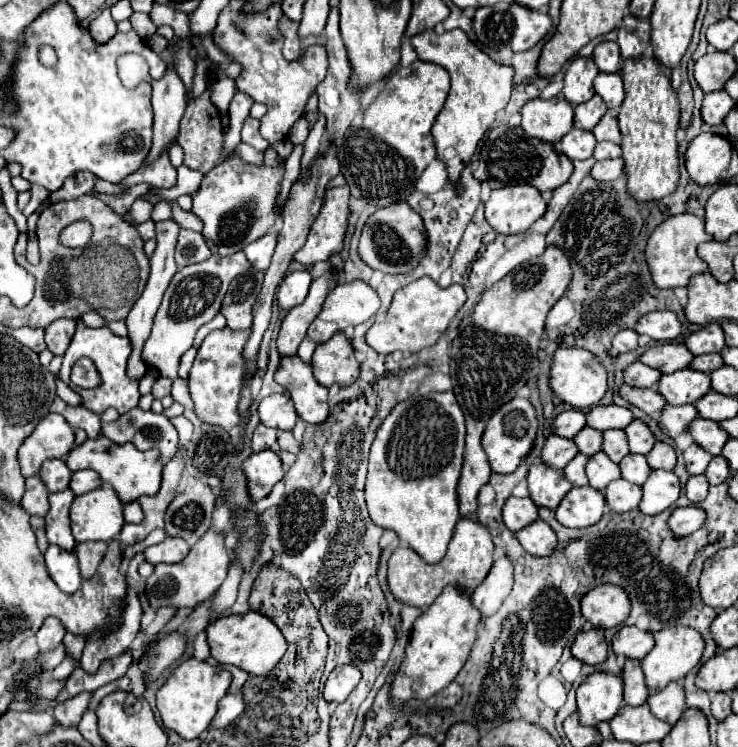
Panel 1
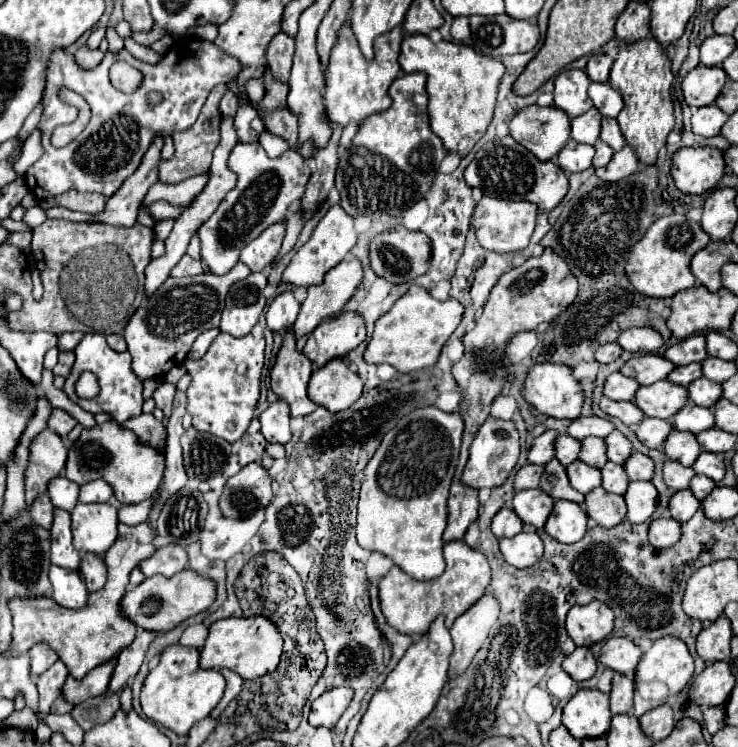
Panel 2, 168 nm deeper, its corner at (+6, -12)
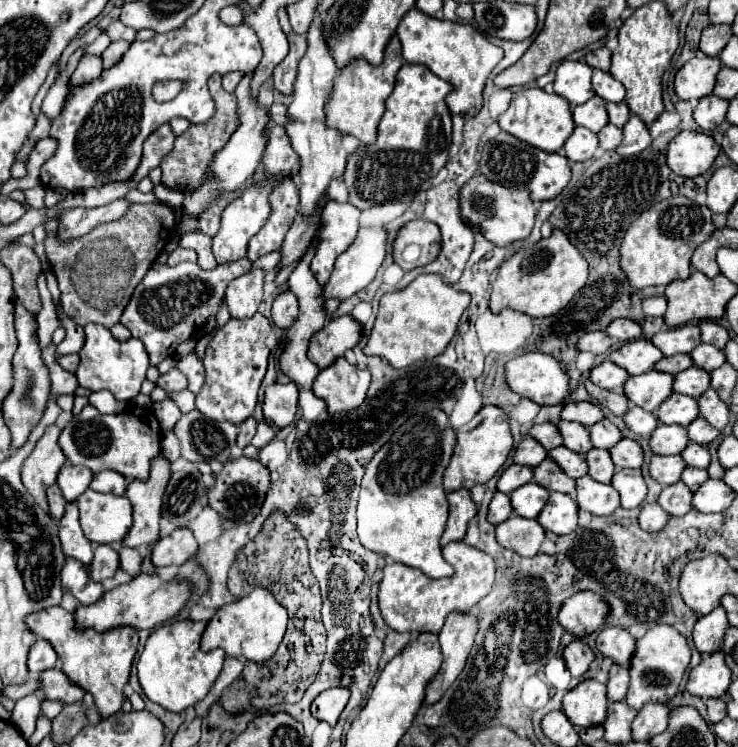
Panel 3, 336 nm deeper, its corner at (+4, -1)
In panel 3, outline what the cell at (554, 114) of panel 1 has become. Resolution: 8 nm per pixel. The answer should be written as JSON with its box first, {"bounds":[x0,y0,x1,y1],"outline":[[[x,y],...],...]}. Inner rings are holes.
{"bounds":[498,89,574,151],"outline":[[[544,89],[516,91],[508,111],[498,117],[498,123],[506,133],[512,133],[514,137],[518,137],[542,151],[560,151],[564,141],[570,137],[570,133],[574,129],[568,101],[556,93],[552,93],[552,95],[546,93]]]}

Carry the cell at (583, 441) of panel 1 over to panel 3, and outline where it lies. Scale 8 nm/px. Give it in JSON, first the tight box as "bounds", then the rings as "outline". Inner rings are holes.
{"bounds":[530,423,564,451],"outline":[[[552,423],[534,425],[534,427],[530,429],[530,435],[532,435],[538,443],[542,443],[548,451],[552,451],[552,449],[556,449],[556,447],[562,447],[562,445],[564,445],[562,435],[560,435],[560,429],[558,429],[556,425],[552,425]]]}

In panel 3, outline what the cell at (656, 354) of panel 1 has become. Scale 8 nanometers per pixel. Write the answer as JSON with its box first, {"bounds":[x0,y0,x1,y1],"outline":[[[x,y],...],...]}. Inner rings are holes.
{"bounds":[610,339,664,375],"outline":[[[636,339],[632,343],[626,343],[610,355],[610,359],[616,365],[624,367],[630,375],[640,375],[650,371],[656,365],[656,361],[660,361],[662,357],[664,355],[660,353],[660,349],[656,349],[652,341],[646,339]]]}

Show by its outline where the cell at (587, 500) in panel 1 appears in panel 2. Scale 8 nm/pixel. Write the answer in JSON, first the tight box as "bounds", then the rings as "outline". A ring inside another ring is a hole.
{"bounds":[544,500,588,544],"outline":[[[556,500],[554,510],[546,520],[544,532],[562,544],[564,542],[572,544],[586,534],[586,528],[588,528],[586,522],[588,522],[588,516],[580,504],[574,504],[568,500]]]}

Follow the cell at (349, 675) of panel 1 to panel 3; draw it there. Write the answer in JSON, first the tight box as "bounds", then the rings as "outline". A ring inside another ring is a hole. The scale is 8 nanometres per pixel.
{"bounds":[312,687,348,727],"outline":[[[332,687],[332,689],[326,689],[324,693],[320,693],[314,701],[312,701],[312,715],[316,719],[322,719],[326,723],[330,723],[332,727],[336,725],[342,709],[346,707],[348,703],[348,689],[344,687]]]}

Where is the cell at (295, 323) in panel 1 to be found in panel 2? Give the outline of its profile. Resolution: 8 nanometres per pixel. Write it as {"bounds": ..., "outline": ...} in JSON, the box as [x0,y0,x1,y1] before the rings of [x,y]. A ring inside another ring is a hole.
{"bounds":[294,258,364,338],"outline":[[[350,258],[350,260],[342,260],[338,266],[334,266],[326,278],[324,278],[324,284],[320,286],[310,286],[308,288],[308,296],[306,300],[302,302],[300,306],[300,314],[298,314],[298,320],[294,322],[294,332],[296,332],[296,338],[304,336],[304,334],[310,334],[322,320],[326,318],[332,318],[336,314],[340,314],[346,306],[346,302],[354,296],[358,284],[362,282],[364,278],[364,270],[362,270],[362,262],[358,258]]]}

